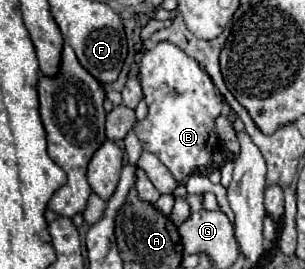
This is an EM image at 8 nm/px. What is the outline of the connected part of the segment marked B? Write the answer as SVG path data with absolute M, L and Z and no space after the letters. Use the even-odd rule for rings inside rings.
M158 42L154 48L144 52L138 78L148 104L148 116L134 124L134 132L140 138L142 148L156 154L178 182L208 168L212 162L212 150L218 144L214 120L222 112L222 102L210 76L176 44Z

